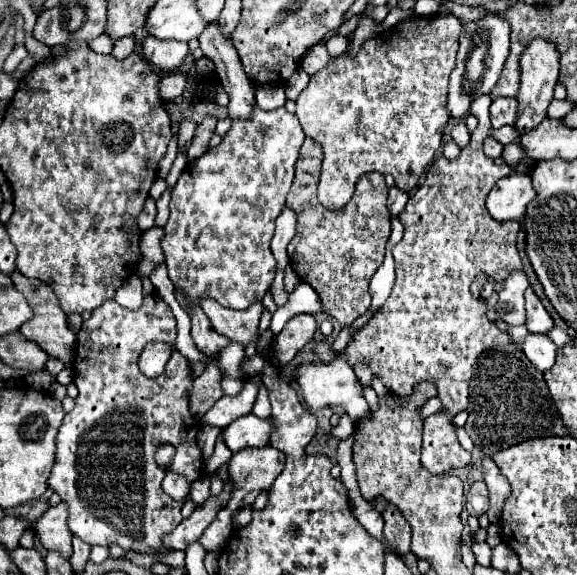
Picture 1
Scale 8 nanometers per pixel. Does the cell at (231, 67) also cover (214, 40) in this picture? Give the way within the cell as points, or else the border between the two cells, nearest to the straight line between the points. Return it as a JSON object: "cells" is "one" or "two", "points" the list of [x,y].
{"cells":"one","points":[[227,60]]}

